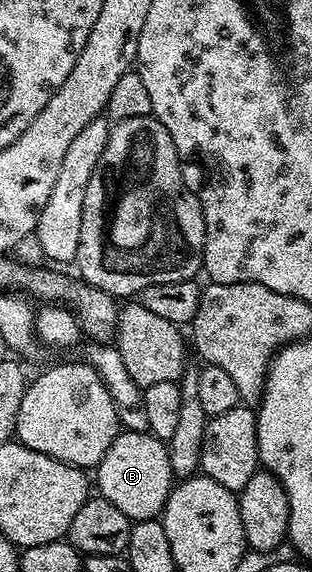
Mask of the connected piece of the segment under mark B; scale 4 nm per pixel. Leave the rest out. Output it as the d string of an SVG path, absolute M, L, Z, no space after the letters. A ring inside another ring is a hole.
M148 431L118 432L111 447L107 447L107 455L103 455L101 462L95 466L96 473L96 492L115 503L115 507L119 507L119 511L123 511L123 515L127 515L130 522L160 518L165 512L169 492L175 484L168 444Z

